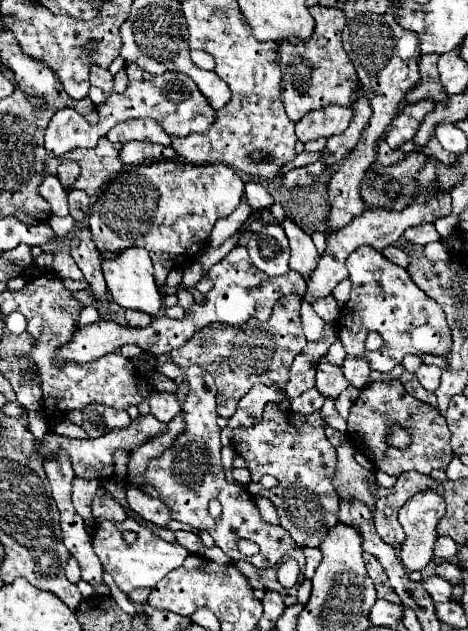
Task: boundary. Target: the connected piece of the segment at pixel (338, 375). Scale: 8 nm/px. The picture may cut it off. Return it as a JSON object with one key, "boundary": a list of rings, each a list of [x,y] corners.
{"boundary":[[[324,358],[318,362],[316,368],[316,390],[328,400],[336,400],[348,388],[348,380],[342,374],[340,366],[328,364]]]}

